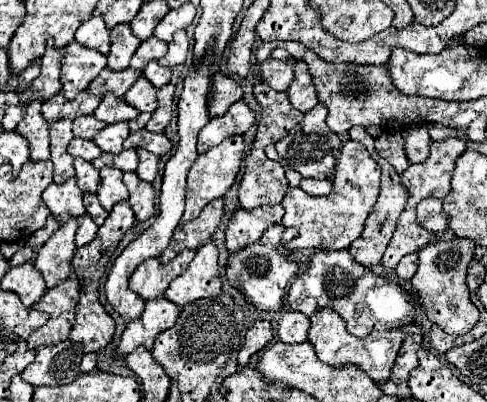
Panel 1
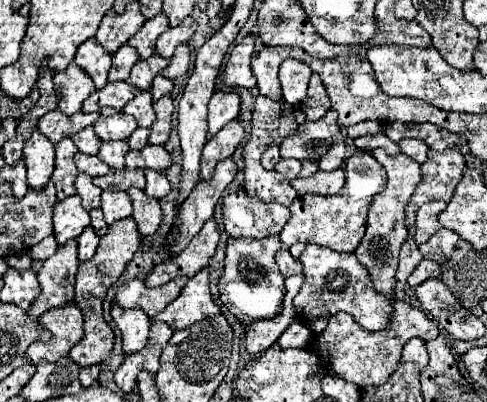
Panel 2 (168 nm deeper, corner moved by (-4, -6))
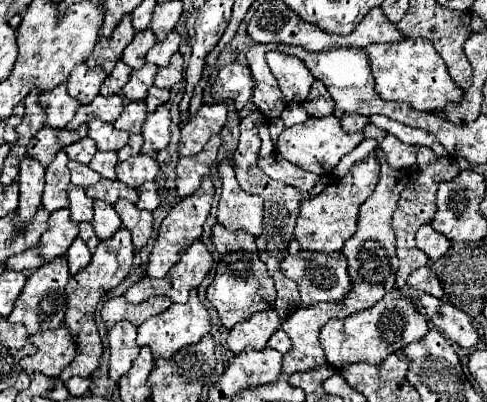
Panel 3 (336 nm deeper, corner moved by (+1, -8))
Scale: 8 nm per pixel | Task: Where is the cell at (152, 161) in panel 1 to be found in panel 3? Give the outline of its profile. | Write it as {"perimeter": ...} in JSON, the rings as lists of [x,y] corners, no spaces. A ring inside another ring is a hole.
{"perimeter":[[[145,182],[143,186],[139,186],[139,202],[137,202],[137,208],[139,210],[149,210],[153,212],[157,206],[159,206],[159,194],[157,194],[157,188],[155,188],[155,182]]]}

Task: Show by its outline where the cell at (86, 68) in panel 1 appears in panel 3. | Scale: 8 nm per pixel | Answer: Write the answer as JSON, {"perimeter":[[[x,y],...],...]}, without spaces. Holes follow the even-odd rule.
{"perimeter":[[[59,84],[51,92],[39,94],[37,104],[47,114],[47,126],[49,128],[55,128],[55,130],[65,128],[67,122],[75,116],[75,110],[79,108],[79,102],[77,100],[71,100],[71,96],[67,96],[65,84]]]}

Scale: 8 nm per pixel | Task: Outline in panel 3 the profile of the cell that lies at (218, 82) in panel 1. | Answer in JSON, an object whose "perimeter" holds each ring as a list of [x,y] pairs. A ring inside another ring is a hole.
{"perimeter":[[[211,104],[201,106],[195,116],[191,116],[181,128],[181,142],[177,146],[179,156],[193,156],[209,142],[213,134],[219,134],[227,120],[227,106],[225,104]]]}

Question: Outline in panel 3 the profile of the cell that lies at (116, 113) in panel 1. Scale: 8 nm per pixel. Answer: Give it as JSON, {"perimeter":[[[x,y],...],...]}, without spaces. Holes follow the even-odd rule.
{"perimeter":[[[91,120],[87,126],[89,126],[89,138],[95,140],[99,150],[119,150],[129,140],[129,134],[123,130],[115,130],[113,124],[103,124],[101,120]]]}

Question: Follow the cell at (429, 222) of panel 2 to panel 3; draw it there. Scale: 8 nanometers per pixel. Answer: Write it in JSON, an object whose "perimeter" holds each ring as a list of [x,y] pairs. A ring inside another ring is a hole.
{"perimeter":[[[425,224],[417,230],[417,246],[429,256],[431,262],[437,262],[441,256],[445,256],[445,252],[449,250],[451,242],[443,240],[443,236],[439,236],[439,232],[435,232],[431,228],[431,224]]]}

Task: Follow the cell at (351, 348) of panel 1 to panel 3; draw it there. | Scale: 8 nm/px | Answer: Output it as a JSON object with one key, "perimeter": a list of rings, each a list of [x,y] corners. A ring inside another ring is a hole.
{"perimeter":[[[395,288],[387,292],[375,306],[361,310],[359,314],[351,314],[343,320],[329,320],[321,330],[319,342],[325,350],[327,362],[341,370],[353,362],[369,362],[379,366],[389,354],[403,350],[405,344],[419,342],[427,332],[429,326],[423,314],[419,314],[417,308]]]}

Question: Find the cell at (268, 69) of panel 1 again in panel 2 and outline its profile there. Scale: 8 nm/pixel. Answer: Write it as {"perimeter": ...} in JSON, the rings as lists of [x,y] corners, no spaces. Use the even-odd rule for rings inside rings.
{"perimeter":[[[284,60],[280,64],[280,84],[282,84],[282,98],[286,102],[298,104],[306,96],[308,80],[310,80],[310,66],[300,60]]]}

